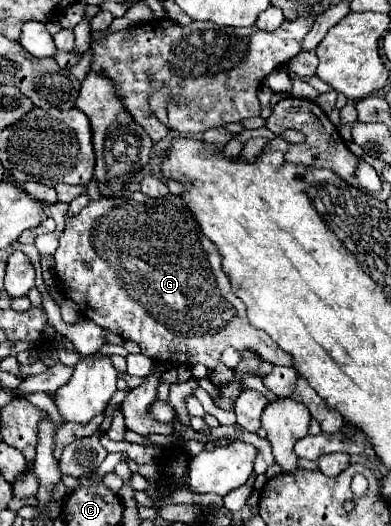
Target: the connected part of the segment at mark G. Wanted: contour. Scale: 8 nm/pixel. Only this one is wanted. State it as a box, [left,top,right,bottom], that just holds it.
[53,192,293,384]

